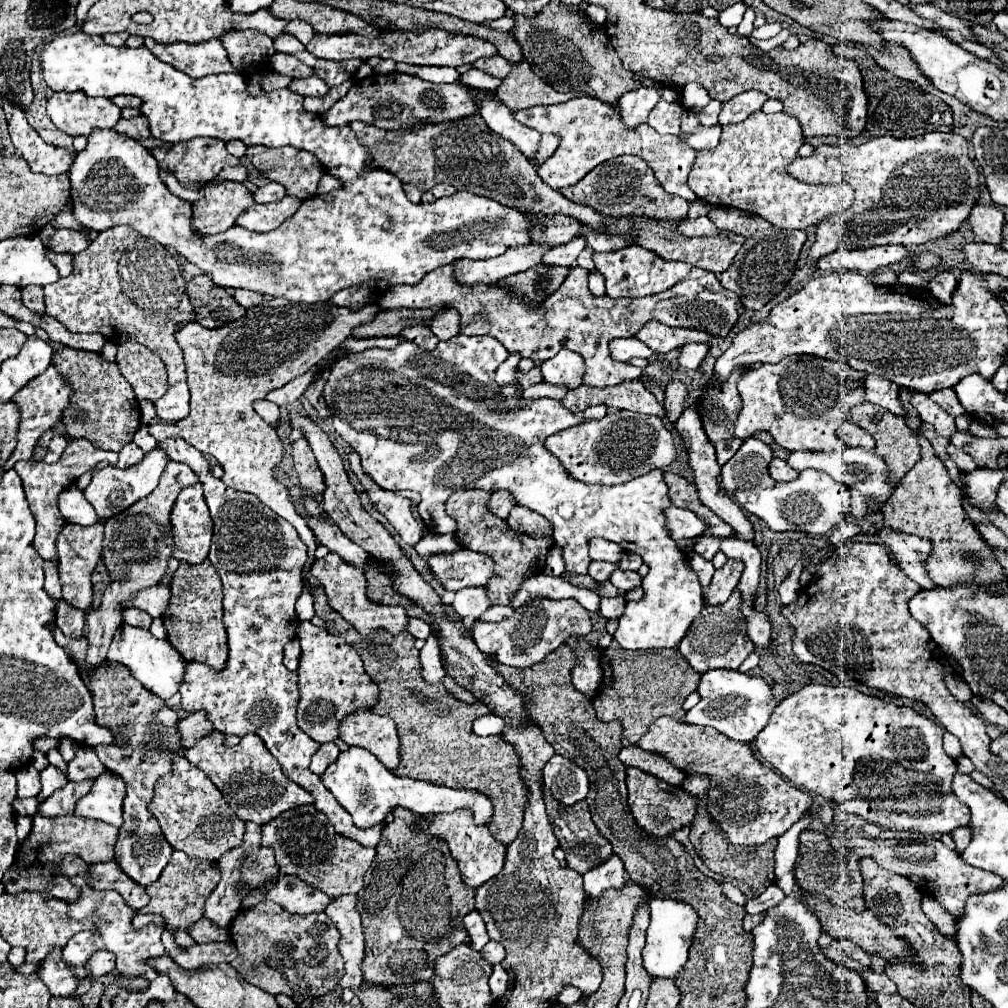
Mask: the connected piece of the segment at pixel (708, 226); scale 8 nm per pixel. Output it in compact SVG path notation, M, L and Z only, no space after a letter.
M698 217L698 219L684 219L682 225L680 225L680 231L684 235L690 235L690 237L714 237L714 235L726 235L728 239L734 241L734 233L722 233L718 229L714 229L714 223L708 221L708 217Z

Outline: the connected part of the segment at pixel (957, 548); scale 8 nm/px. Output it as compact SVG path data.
M900 389L900 403L902 409L906 413L906 421L908 427L912 429L912 433L918 439L918 445L922 449L922 457L920 461L902 477L902 481L898 483L898 487L894 489L894 493L890 495L890 499L884 503L882 507L882 515L884 515L884 525L890 525L892 529L898 529L902 533L910 533L910 535L918 535L922 539L928 539L932 543L932 553L926 559L926 573L930 575L930 579L938 585L938 587L946 587L952 585L952 581L978 581L980 585L994 585L994 581L998 581L998 577L1002 577L1002 567L994 561L994 555L990 553L990 549L986 549L986 541L980 539L980 533L974 529L972 521L968 519L964 507L962 507L962 499L960 499L960 489L958 485L948 477L946 465L936 457L930 441L922 435L918 435L920 431L920 415L918 411L910 405L910 397L912 397L912 389Z

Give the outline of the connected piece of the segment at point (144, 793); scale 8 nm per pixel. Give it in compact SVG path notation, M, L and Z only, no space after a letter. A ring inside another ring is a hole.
M106 661L90 673L88 687L94 697L96 723L108 727L114 733L114 741L110 745L98 745L94 747L94 751L108 771L120 775L126 781L124 825L120 827L120 835L116 841L114 861L134 883L146 887L160 877L174 851L164 839L158 821L150 817L146 805L154 791L154 783L162 775L170 773L172 755L182 753L182 739L176 733L178 715L176 711L168 709L160 697L154 697L154 693L134 681L124 665L112 665L110 661ZM170 741L176 741L176 745L170 747Z

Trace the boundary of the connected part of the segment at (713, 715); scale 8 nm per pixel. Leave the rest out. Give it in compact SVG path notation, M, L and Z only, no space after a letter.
M712 669L702 673L696 691L700 695L700 703L686 713L682 723L714 727L718 733L730 737L732 741L752 743L752 739L760 733L760 729L770 719L772 709L780 703L774 701L774 695L770 693L770 685L762 677L730 671L730 669Z

